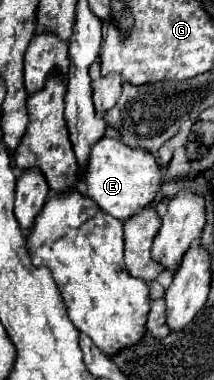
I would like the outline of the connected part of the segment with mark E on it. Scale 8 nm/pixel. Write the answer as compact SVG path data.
M100 138L90 148L90 158L86 164L86 170L78 174L80 188L84 190L84 196L92 198L106 214L124 220L132 216L142 206L150 204L162 184L160 168L152 154L148 154L142 148L130 148L126 144L120 144L112 138Z

